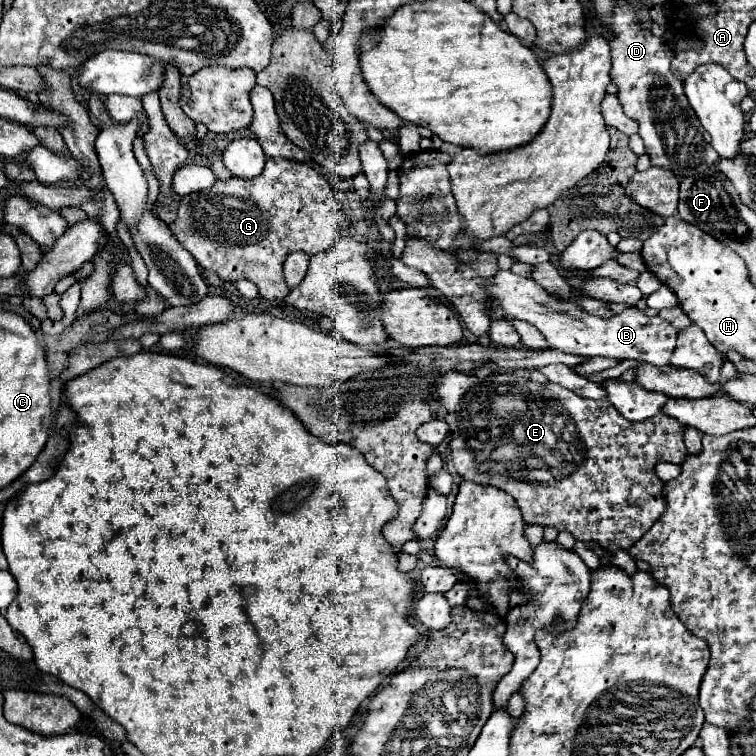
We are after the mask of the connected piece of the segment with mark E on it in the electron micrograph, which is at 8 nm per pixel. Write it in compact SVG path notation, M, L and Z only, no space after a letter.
M443 372L439 376L439 380L435 380L431 396L435 400L439 400L445 408L447 408L447 418L445 422L449 424L449 432L451 432L451 458L453 458L453 466L457 470L457 474L463 480L471 480L477 482L481 486L495 486L507 494L511 494L521 512L523 512L523 520L527 524L537 524L537 526L553 526L557 530L569 530L575 540L581 542L595 542L599 544L603 550L607 552L615 552L615 550L629 550L645 532L647 528L651 528L651 524L655 524L655 520L659 520L659 516L665 512L665 482L657 478L655 474L655 466L659 462L671 462L671 464L683 464L687 458L687 448L683 444L683 426L677 420L671 420L669 416L663 416L663 412L641 420L641 422L629 422L627 418L623 418L615 406L609 400L589 400L589 398L581 398L575 392L561 388L557 384L535 384L531 382L527 376L515 376L515 374L493 374L489 378L477 378L473 374L467 372Z

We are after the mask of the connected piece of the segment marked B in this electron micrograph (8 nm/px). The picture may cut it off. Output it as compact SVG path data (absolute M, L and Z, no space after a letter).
M499 270L493 284L487 284L487 292L491 292L491 298L495 300L497 306L501 306L501 310L509 320L525 320L533 324L547 338L549 348L557 348L587 358L591 356L609 356L617 360L635 358L639 362L647 362L653 366L669 364L671 352L675 350L677 330L661 316L651 318L639 308L629 308L609 318L593 316L583 312L583 308L573 300L551 296L531 278L515 276L509 270Z

